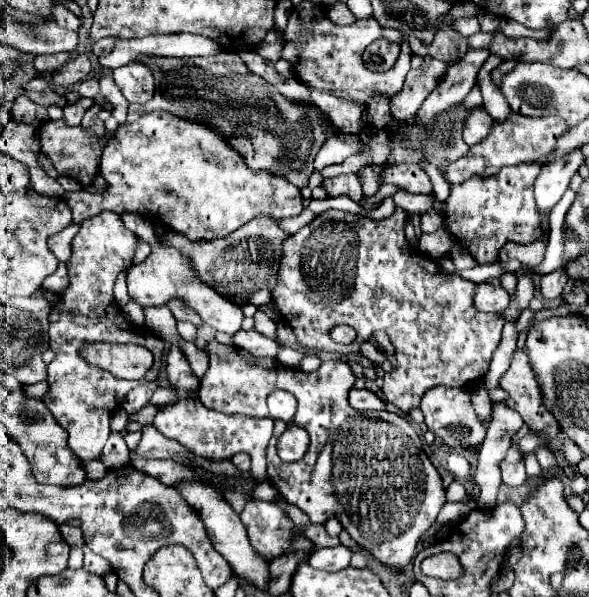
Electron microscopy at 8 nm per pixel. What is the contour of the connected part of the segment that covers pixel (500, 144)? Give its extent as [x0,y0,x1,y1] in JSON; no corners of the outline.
[442,113,568,185]

